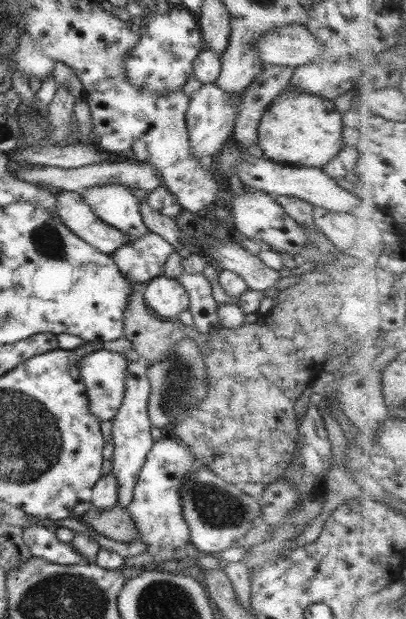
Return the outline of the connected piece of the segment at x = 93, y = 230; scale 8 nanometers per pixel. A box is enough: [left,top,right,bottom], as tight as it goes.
[54,192,127,255]

